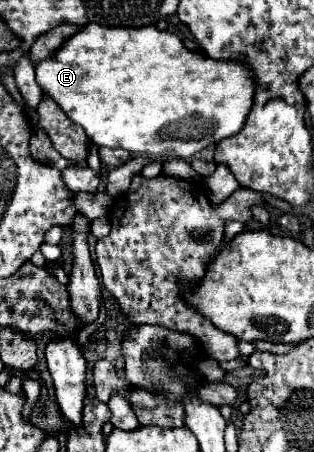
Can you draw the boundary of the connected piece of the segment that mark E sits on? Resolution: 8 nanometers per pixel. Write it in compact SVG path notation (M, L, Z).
M88 24L88 26L80 28L78 34L68 38L64 42L64 46L54 52L54 56L50 56L48 60L36 64L36 80L38 80L40 88L44 90L44 94L52 96L56 100L56 104L66 112L66 116L86 130L88 138L96 146L126 148L128 152L144 152L144 154L148 154L152 158L160 158L160 160L168 160L168 158L162 158L162 156L190 158L192 154L204 150L208 144L218 144L224 138L236 136L242 130L242 126L244 126L244 122L246 122L246 118L250 114L250 108L254 104L254 88L256 88L256 84L254 84L256 74L254 74L254 70L248 64L242 64L240 60L212 60L212 58L208 58L208 56L204 56L200 52L190 52L176 34L158 30L156 26L110 28L110 26L100 26L100 24Z

